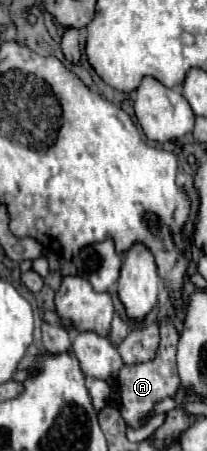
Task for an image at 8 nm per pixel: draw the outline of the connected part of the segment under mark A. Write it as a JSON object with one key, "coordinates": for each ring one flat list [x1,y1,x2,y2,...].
{"coordinates":[[165,317,159,323,161,329,161,343,157,349,157,355,151,361,145,363,135,363,135,365,123,365,117,377,117,385,121,391,121,403,119,403,119,413,123,415,123,421,127,427,139,429,147,425,147,421,155,413,155,405,163,401,165,397,173,397,177,391,183,391,177,367,175,367,175,353,177,353,177,343,179,343,179,331,175,329,173,321]]}

